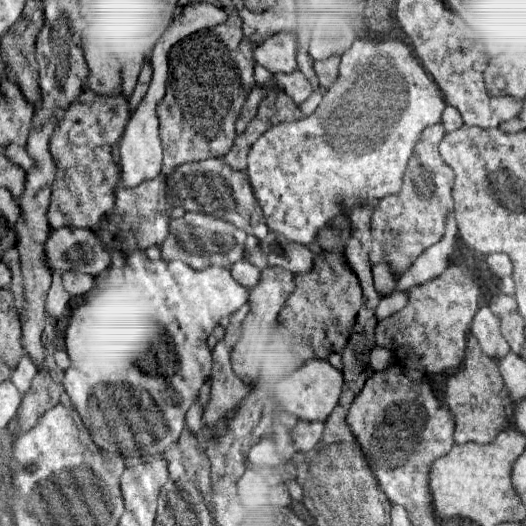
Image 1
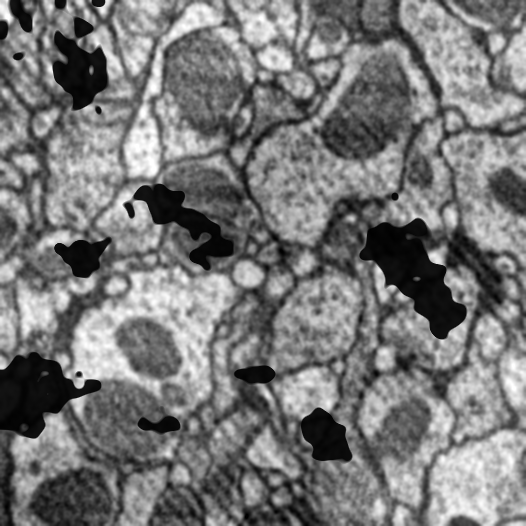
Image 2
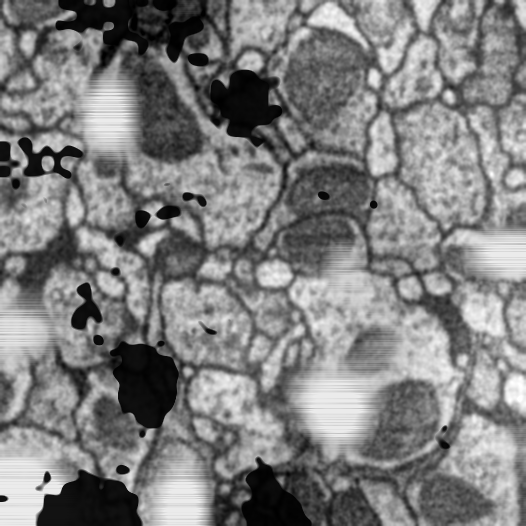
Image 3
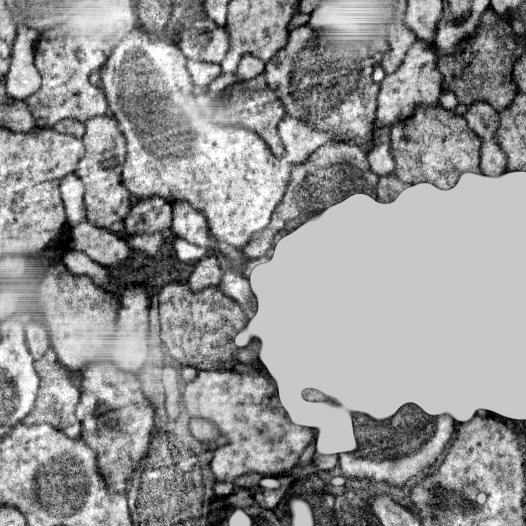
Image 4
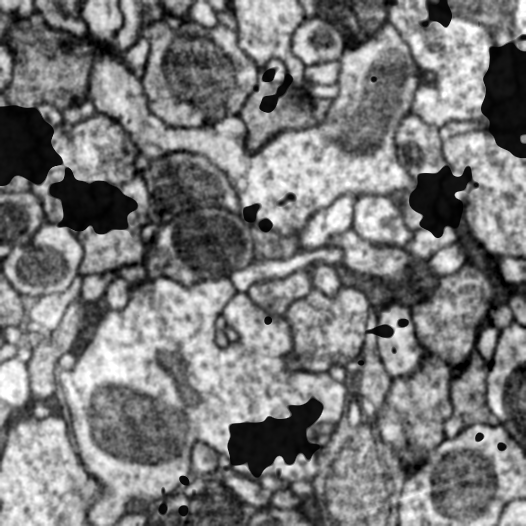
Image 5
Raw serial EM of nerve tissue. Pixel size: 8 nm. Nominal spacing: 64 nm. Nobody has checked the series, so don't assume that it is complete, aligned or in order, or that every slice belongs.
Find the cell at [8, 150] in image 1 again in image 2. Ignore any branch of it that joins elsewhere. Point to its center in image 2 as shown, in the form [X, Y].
[29, 162]

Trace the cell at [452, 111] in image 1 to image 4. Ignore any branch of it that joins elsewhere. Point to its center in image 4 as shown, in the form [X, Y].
[75, 127]

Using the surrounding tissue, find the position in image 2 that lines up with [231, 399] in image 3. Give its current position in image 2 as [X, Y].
[294, 399]

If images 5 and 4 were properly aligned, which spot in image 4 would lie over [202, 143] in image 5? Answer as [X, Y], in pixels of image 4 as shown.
[323, 143]

